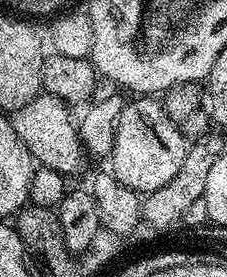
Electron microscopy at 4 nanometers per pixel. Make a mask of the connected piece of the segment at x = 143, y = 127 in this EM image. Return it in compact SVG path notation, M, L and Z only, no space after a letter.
M131 98L124 103L119 115L109 168L118 180L125 182L125 186L134 192L146 194L165 186L165 182L169 182L169 178L181 170L188 147L188 141L183 139L177 126L173 126L166 108L158 99Z

